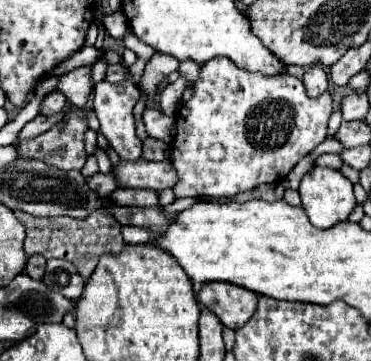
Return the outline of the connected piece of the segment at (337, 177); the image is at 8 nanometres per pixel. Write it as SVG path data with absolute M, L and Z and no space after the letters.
M315 167L303 177L299 195L309 221L321 229L347 221L355 209L353 185L341 171Z

